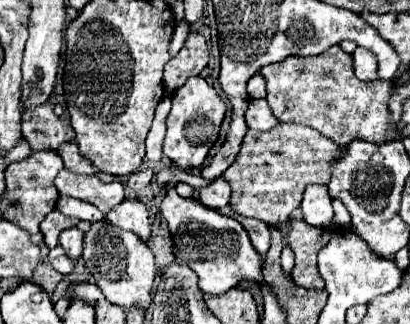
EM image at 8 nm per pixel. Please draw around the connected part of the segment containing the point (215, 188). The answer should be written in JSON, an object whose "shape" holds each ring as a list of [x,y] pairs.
{"shape":[[[218,177],[208,187],[198,191],[198,199],[210,209],[222,209],[230,201],[230,191],[230,183],[224,177]]]}

